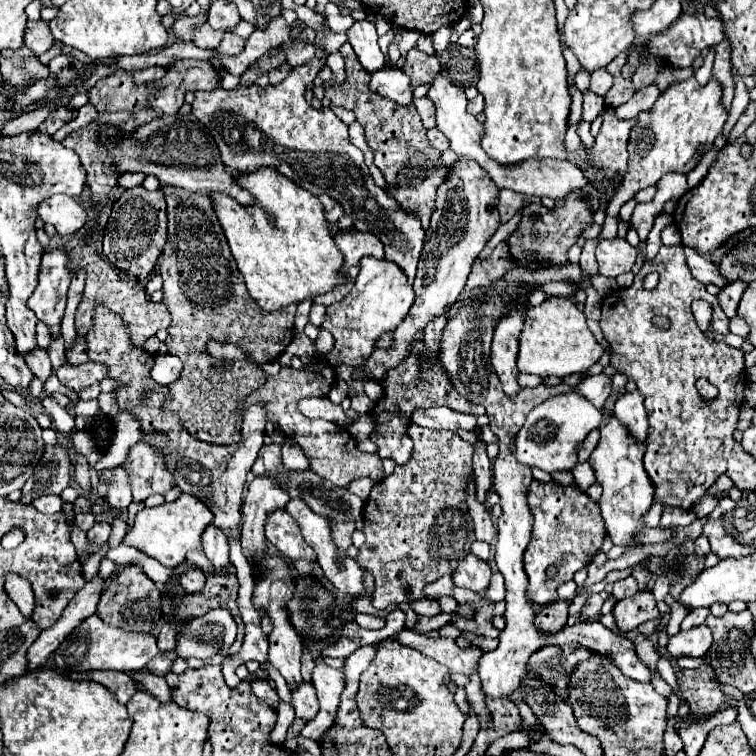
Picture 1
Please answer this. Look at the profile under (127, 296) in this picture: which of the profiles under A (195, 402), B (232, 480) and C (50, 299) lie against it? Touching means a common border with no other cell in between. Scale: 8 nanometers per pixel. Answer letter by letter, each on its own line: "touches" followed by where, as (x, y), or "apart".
A: touches (168, 312)
B: touches (120, 316)
C: touches (68, 261)

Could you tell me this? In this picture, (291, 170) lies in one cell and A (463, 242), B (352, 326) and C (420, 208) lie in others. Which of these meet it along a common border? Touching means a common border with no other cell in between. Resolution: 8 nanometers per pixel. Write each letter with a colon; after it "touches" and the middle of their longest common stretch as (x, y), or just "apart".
A: touches (419, 256)
B: touches (400, 269)
C: touches (405, 208)

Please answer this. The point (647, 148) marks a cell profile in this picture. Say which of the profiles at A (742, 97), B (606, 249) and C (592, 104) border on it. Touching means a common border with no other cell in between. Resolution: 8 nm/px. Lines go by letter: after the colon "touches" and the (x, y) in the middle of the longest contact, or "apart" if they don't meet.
A: touches (725, 122)
B: touches (608, 238)
C: apart

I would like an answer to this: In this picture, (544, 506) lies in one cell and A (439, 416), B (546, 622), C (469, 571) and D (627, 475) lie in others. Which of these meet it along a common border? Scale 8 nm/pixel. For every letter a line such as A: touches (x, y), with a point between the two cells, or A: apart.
A: apart
B: touches (548, 604)
C: apart
D: touches (602, 518)

